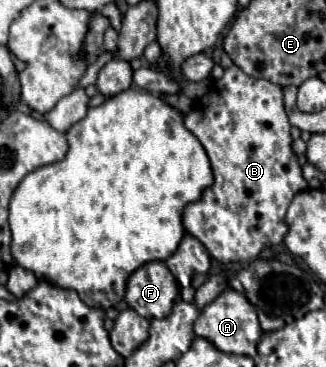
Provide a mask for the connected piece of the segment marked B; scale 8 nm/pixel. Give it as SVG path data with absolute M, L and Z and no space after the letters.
M232 65L224 71L222 79L218 79L214 87L194 103L192 111L184 117L184 127L194 133L206 149L214 173L214 183L202 191L202 197L186 205L182 217L184 229L224 265L246 263L256 259L264 247L278 245L284 231L288 231L284 215L292 197L308 187L292 151L290 123L282 105L282 87L268 83L266 79L254 79L240 71L240 67Z

